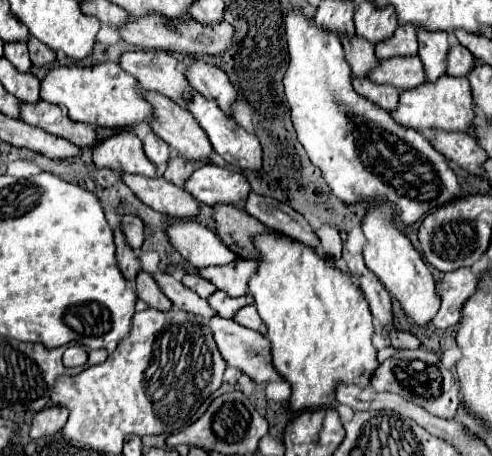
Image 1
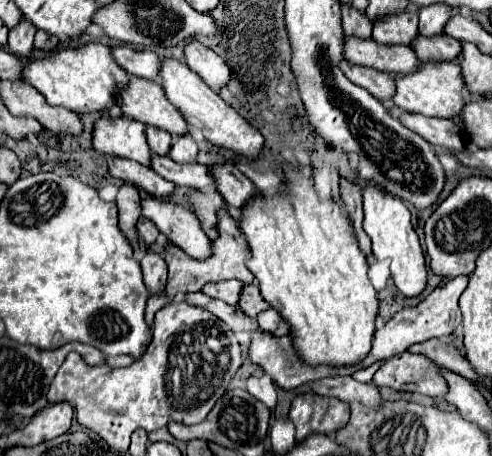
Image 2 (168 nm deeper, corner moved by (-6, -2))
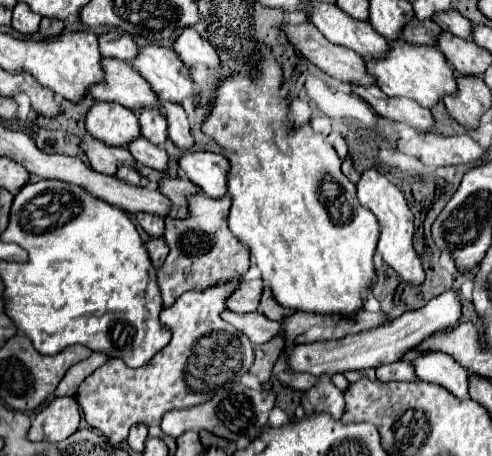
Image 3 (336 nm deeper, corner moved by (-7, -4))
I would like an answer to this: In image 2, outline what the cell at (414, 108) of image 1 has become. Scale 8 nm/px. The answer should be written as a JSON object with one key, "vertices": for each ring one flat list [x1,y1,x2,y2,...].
{"vertices":[[439,61,439,63,421,63,413,73,395,75,395,95,393,103,411,113,423,113,427,117,459,117,465,99,463,99,463,77,457,63]]}

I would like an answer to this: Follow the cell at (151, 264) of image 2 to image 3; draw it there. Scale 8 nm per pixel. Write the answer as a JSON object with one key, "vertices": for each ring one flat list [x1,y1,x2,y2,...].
{"vertices":[[158,237,158,239,150,239,150,241,146,243,146,249,148,249,148,253,150,253,150,261,152,261,152,265,158,269,158,267,164,263,164,257,168,255,168,247,166,247,164,239,162,239,162,237]]}

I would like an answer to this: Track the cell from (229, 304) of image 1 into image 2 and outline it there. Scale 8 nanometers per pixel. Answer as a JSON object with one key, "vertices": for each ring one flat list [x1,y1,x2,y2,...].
{"vertices":[[249,283,243,287,243,299,239,301,239,307,243,309,243,313,257,317,261,311,267,311,271,305,265,303,265,299,259,293,259,285,257,283]]}

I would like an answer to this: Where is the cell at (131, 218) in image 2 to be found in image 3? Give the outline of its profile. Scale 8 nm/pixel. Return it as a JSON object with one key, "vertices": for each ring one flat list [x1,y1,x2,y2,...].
{"vertices":[[122,167,122,169,116,173,116,177,120,177,120,181,124,181,124,183,128,183,128,185,140,185,140,187,146,187,146,185,148,185,148,179,142,177,136,169,126,169,126,167]]}

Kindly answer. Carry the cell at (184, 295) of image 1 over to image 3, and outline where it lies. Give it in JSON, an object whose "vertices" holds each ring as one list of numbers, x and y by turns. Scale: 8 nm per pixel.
{"vertices":[[226,311,220,317,226,323,234,325,238,331,242,331,254,345,270,341,282,329,280,321,270,321,258,311,254,311,254,313,232,313,232,311]]}

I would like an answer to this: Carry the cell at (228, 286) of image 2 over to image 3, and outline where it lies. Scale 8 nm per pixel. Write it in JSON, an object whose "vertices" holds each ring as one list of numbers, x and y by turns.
{"vertices":[[242,279,238,289,228,297,228,309,234,313,250,313,256,311,262,293,262,279]]}

